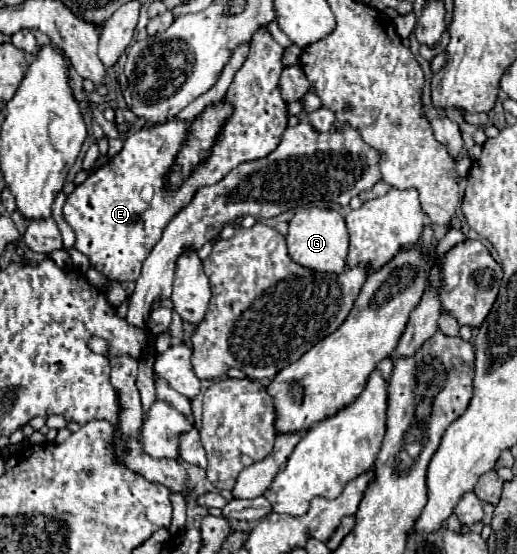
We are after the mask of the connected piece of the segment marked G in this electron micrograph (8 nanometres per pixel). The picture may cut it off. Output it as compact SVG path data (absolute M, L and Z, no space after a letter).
M298 209L290 221L290 231L286 235L290 257L312 271L322 273L344 273L346 271L346 255L348 255L348 231L344 217L334 209Z

